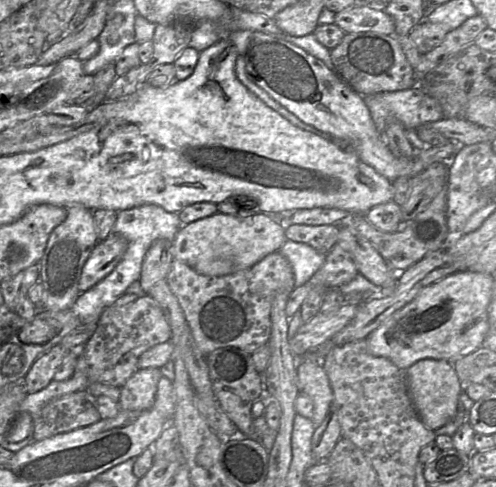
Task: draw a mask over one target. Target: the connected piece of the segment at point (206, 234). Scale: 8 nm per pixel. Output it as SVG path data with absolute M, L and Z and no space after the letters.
M217 212L211 216L183 225L172 242L172 256L200 274L207 276L224 276L252 267L268 254L279 251L285 237L284 223L263 212L250 217L236 217Z

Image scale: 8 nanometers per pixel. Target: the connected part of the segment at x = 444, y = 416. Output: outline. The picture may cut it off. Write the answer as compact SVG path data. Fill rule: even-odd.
M435 359L419 360L406 370L406 382L417 414L428 429L435 431L455 417L462 389L452 362Z

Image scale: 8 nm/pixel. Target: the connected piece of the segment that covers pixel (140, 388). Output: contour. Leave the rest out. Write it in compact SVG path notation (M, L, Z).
M139 368L121 387L118 405L123 410L143 411L155 402L160 368Z

